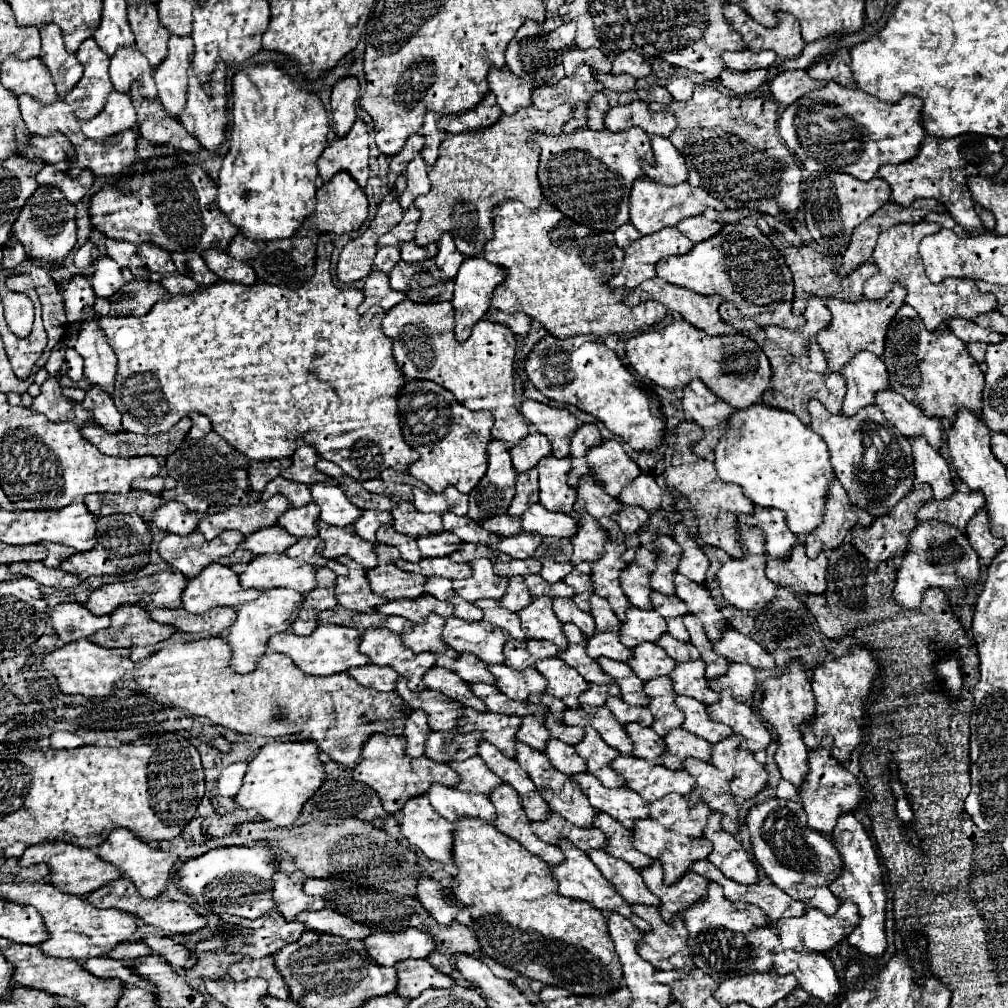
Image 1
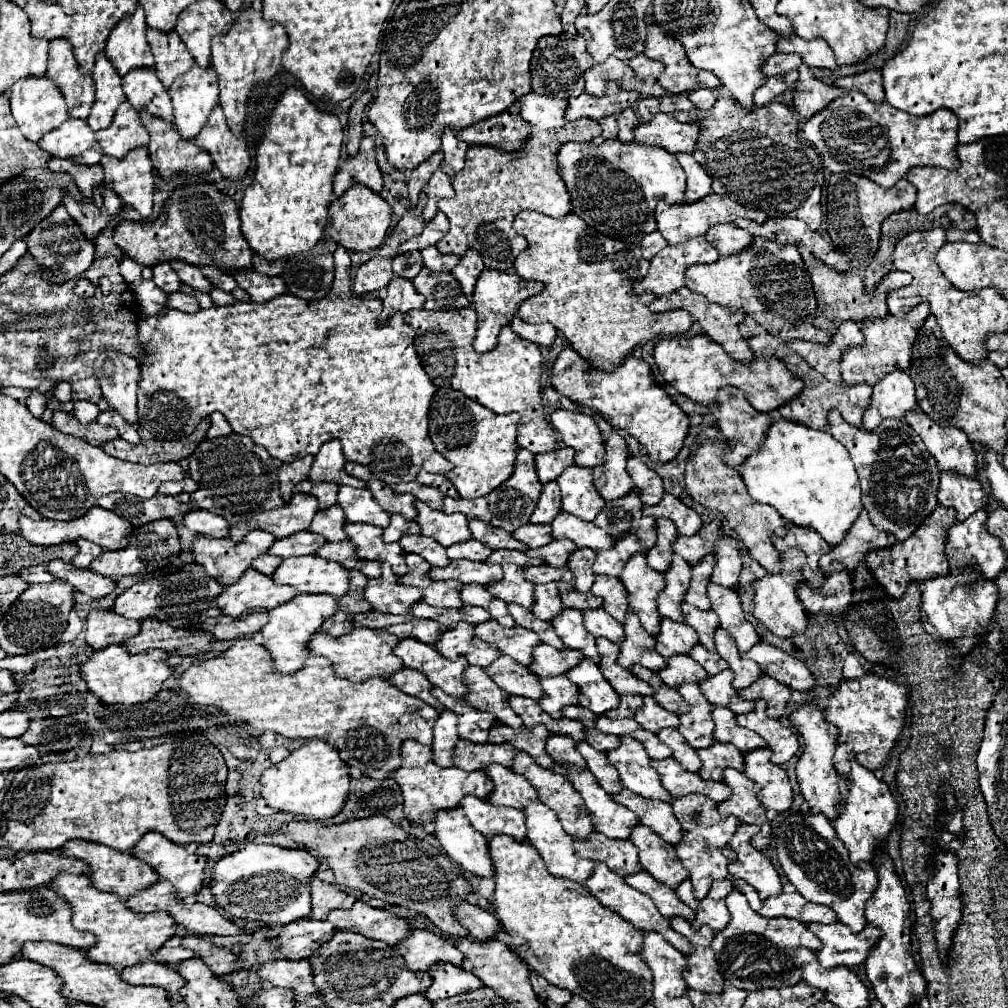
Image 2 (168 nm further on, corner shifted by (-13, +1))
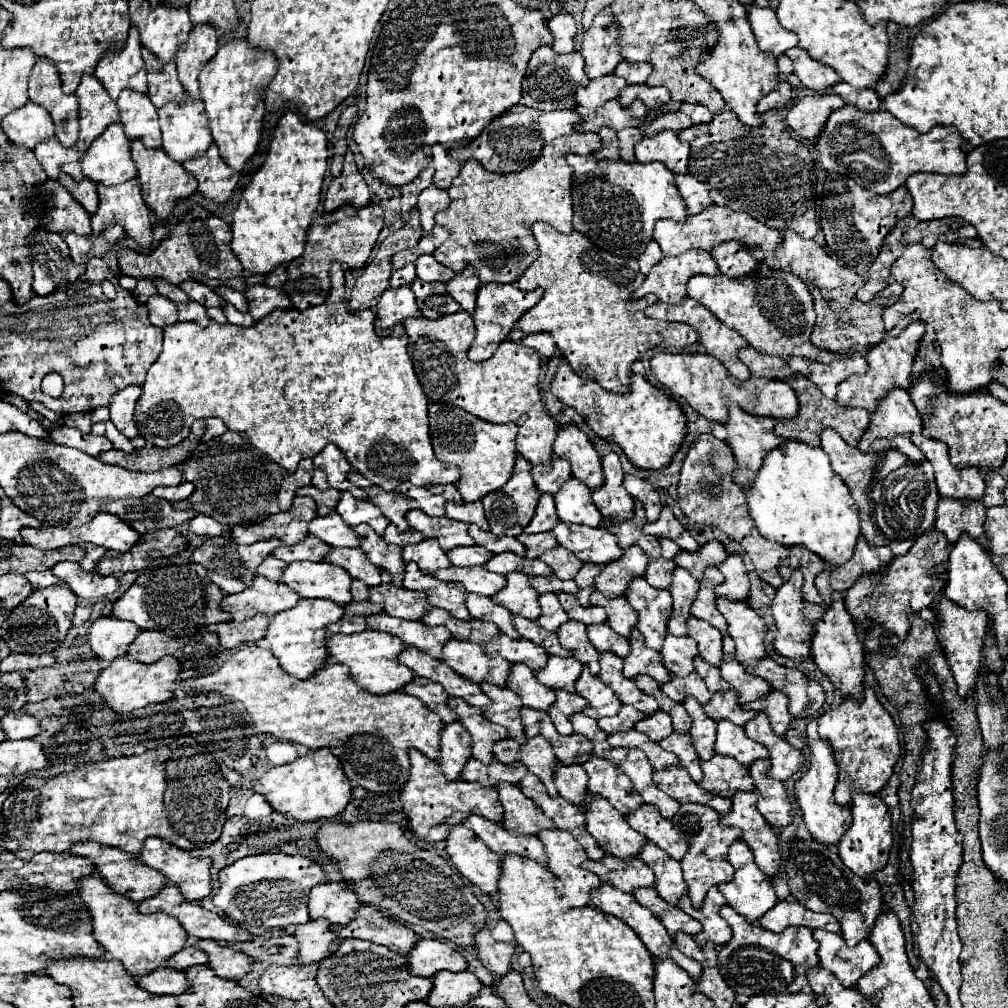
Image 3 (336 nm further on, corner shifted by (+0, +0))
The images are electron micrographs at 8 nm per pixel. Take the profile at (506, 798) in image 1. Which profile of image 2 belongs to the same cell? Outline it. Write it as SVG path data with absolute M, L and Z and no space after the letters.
M529 801L525 805L523 813L525 813L525 823L527 823L527 841L539 851L539 855L543 857L547 869L555 877L567 877L567 879L573 879L577 883L583 883L585 877L589 877L589 873L591 873L593 861L585 861L585 859L575 857L575 853L571 849L571 835L567 835L563 831L563 827L559 825L559 819L557 819L555 811L551 811L541 801Z

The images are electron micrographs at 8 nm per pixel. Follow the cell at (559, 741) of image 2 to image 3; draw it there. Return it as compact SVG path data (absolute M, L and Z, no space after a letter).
M558 764L558 770L554 774L558 792L562 798L566 798L570 804L584 808L586 806L586 794L588 794L588 776L582 766L562 766Z

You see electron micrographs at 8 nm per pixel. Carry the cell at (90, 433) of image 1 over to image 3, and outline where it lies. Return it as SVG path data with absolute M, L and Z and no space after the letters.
M196 420L192 424L190 436L180 442L174 448L154 448L154 446L146 446L140 450L134 450L132 454L122 454L120 450L110 450L110 452L102 452L98 458L104 464L112 464L112 466L122 466L126 470L134 470L134 472L156 472L160 468L168 468L168 466L176 466L182 464L190 458L190 454L194 452L194 448L198 446L200 438L204 436L206 430L206 422L204 420Z

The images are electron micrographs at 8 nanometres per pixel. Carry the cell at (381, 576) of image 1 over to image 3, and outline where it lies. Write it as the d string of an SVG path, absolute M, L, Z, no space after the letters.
M414 562L406 564L404 572L404 586L410 590L422 590L428 594L430 604L448 610L454 614L454 618L460 620L472 620L468 608L466 608L466 588L458 586L456 582L442 582L430 574L422 574Z

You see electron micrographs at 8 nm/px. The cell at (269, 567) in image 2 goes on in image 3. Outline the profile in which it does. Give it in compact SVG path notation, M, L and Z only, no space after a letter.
M270 556L270 558L266 558L266 562L262 562L262 566L258 568L258 574L264 576L264 578L268 578L268 580L280 580L286 566L288 564L284 564L282 560Z

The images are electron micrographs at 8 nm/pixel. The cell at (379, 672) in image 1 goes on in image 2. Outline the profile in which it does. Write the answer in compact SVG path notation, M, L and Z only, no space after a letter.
M399 669L397 673L391 673L391 675L385 677L385 679L387 679L391 685L395 685L399 691L417 697L417 699L433 705L433 707L439 709L439 711L445 709L435 697L431 697L431 693L429 693L431 683L427 681L427 677L425 677L423 673L419 673L419 671L415 671L415 669Z

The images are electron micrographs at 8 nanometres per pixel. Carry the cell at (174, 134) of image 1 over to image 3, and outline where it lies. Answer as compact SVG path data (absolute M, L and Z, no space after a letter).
M134 142L132 144L132 160L138 168L138 182L142 188L144 202L160 222L166 222L172 216L172 210L180 200L186 200L188 196L192 196L196 192L196 184L198 184L196 178L192 174L188 174L182 168L182 164L174 162L162 148L146 150L146 146L142 146L140 142Z

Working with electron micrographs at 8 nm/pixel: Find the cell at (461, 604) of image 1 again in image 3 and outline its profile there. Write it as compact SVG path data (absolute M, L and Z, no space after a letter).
M494 606L494 612L488 616L488 620L490 622L494 622L498 628L500 628L500 632L502 634L506 634L506 636L510 636L510 638L520 638L520 634L514 630L514 626L512 626L512 614L510 614L510 610L506 610L506 608L502 608L502 606Z

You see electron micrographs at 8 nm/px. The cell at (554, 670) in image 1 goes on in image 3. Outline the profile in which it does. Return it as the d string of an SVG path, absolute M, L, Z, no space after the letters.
M584 666L584 672L582 676L578 678L576 682L576 690L580 696L584 696L590 704L588 708L582 712L586 714L588 718L594 718L594 720L600 720L604 716L614 716L620 712L622 708L622 702L620 698L614 694L612 688L608 688L600 678L592 676L590 670Z

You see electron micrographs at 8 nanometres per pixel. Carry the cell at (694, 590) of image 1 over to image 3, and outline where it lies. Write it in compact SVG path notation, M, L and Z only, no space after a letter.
M718 598L718 610L728 622L728 632L736 642L736 658L740 664L756 666L766 654L766 624L764 620L746 604L730 602Z

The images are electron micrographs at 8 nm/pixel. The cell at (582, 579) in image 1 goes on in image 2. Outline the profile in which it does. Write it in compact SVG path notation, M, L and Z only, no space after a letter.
M597 575L595 583L591 587L591 593L603 599L603 609L617 621L625 621L625 613L629 609L627 605L627 591L623 589L623 583L617 577Z

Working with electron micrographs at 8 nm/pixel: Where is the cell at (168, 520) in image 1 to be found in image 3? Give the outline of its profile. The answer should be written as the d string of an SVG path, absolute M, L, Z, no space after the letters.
M196 514L190 522L188 522L190 530L194 534L200 534L200 536L224 536L228 534L228 526L220 524L218 520L210 518L210 516L204 516L204 514Z

